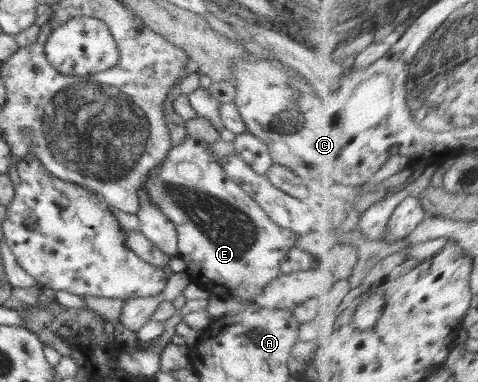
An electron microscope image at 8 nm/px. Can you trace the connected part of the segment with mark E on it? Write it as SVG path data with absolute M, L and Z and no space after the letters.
M188 135L180 145L168 151L158 174L150 174L138 192L139 198L146 195L170 223L177 233L177 257L186 265L186 274L191 282L220 298L242 298L251 302L262 293L270 281L280 276L282 259L290 249L296 247L300 236L286 228L278 227L260 205L250 198L221 167L220 161L209 149L210 143L194 140Z

